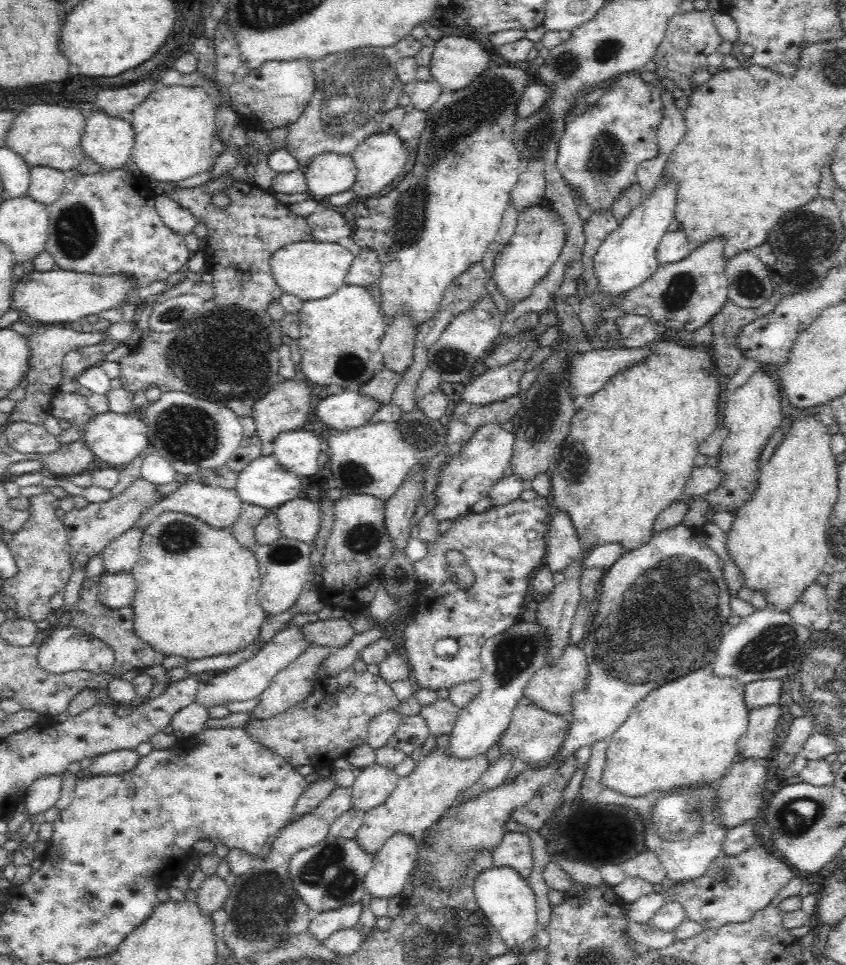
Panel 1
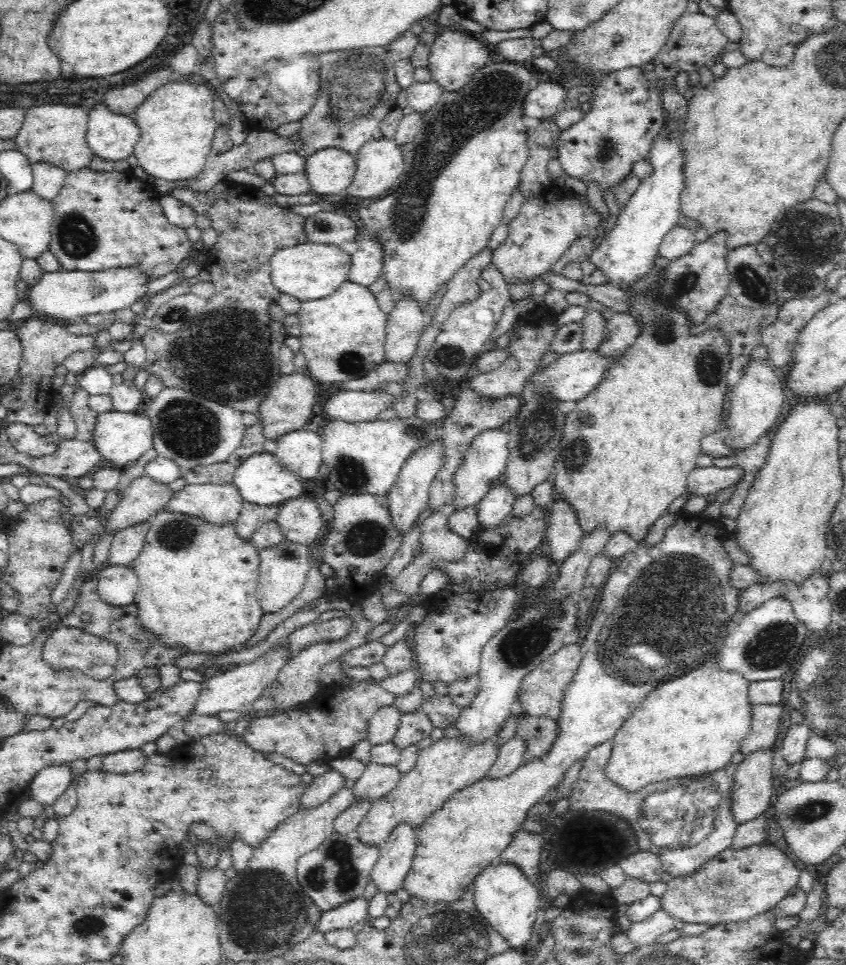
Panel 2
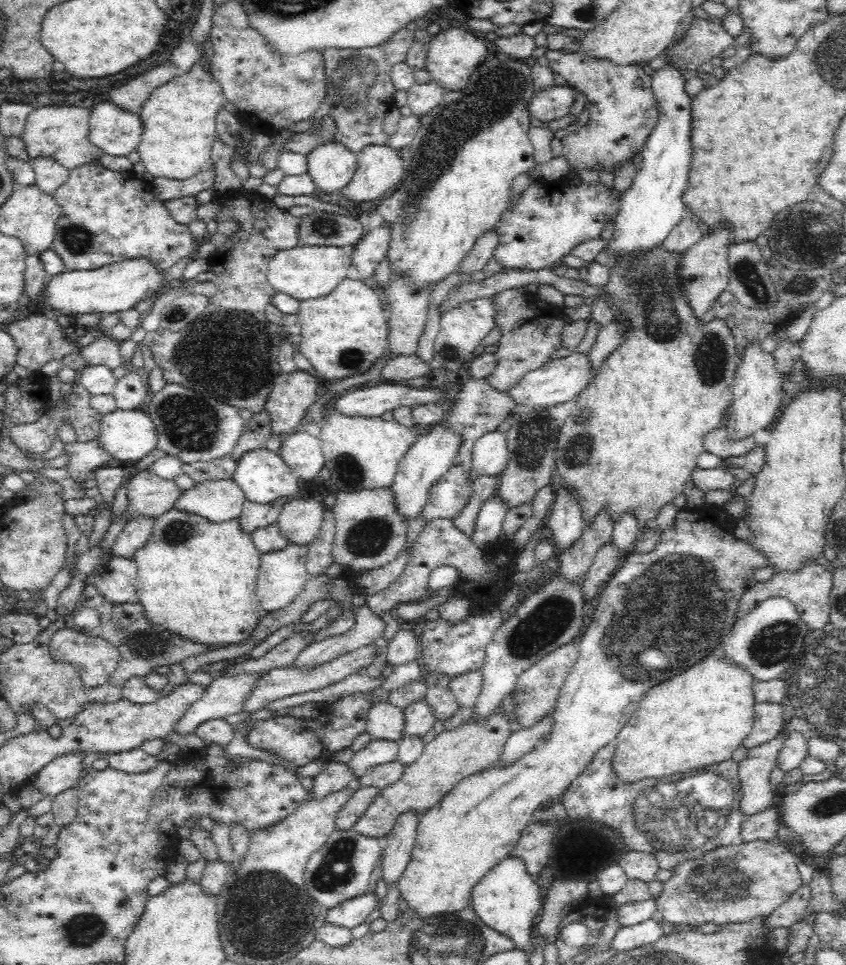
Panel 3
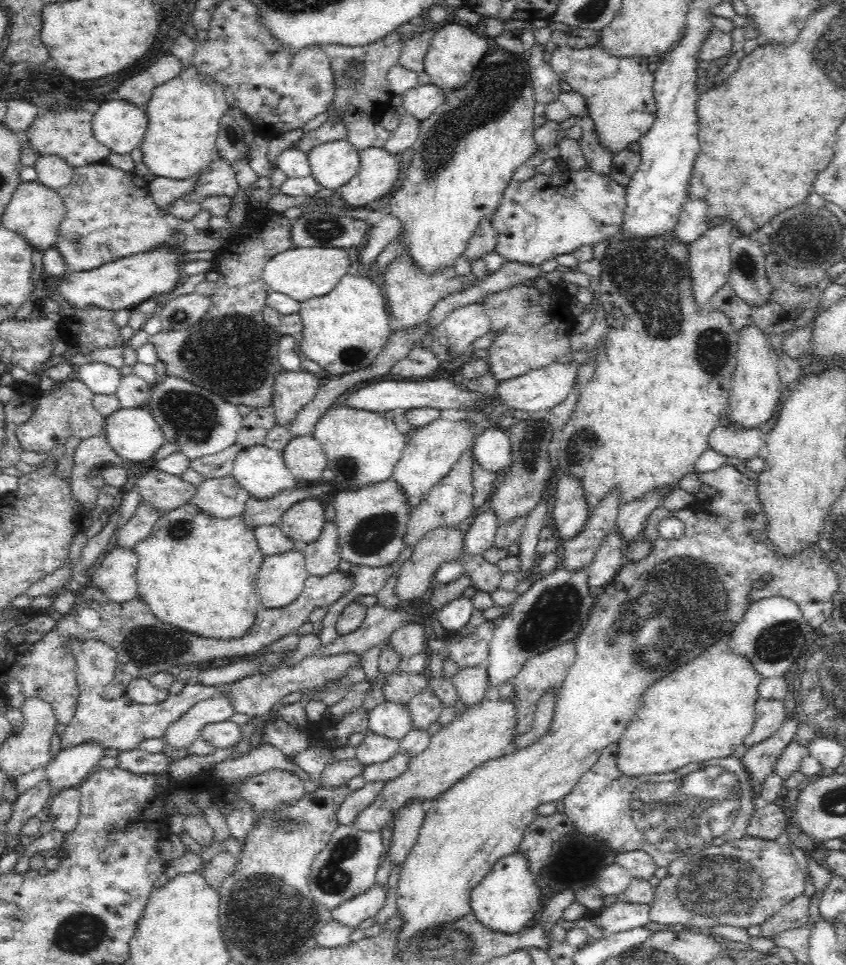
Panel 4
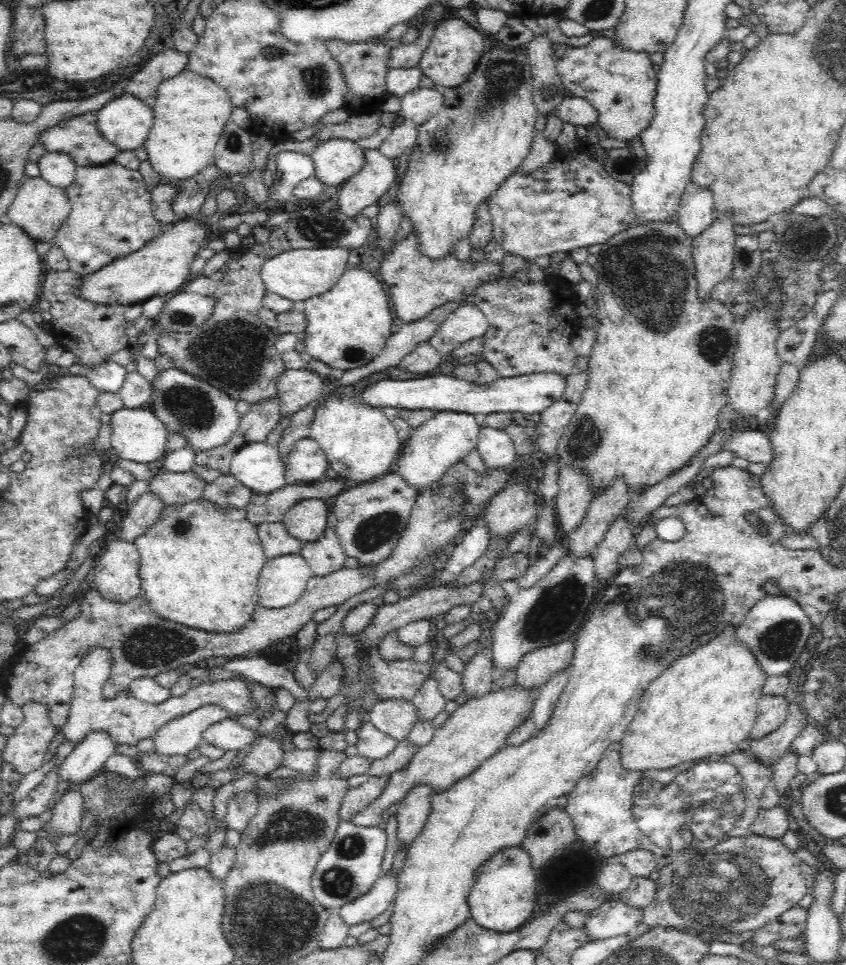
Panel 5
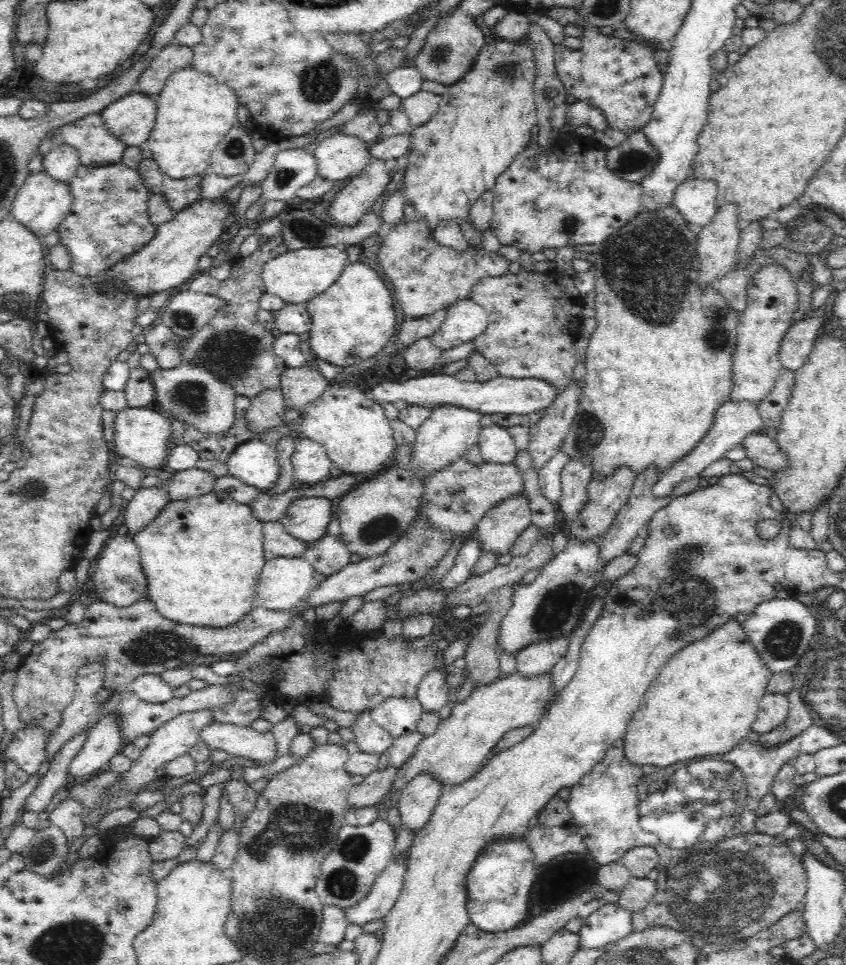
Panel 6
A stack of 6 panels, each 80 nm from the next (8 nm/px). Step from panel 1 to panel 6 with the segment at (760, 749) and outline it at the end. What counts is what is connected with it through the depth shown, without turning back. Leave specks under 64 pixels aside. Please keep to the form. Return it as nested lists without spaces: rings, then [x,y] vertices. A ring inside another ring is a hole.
[[[767,692],[760,700],[760,710],[751,730],[758,734],[774,730],[786,720],[788,713],[789,700],[786,693]]]

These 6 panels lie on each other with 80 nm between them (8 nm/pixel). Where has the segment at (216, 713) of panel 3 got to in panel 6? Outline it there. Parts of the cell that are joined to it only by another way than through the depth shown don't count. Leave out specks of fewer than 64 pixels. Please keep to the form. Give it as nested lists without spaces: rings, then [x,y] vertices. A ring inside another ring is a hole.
[[[208,709],[195,710],[194,712],[182,713],[180,716],[169,720],[164,726],[151,732],[151,739],[148,746],[141,750],[140,756],[131,762],[126,772],[118,773],[118,778],[104,788],[104,792],[98,794],[98,804],[94,808],[82,808],[81,824],[87,827],[96,827],[109,812],[103,810],[102,806],[118,798],[132,798],[152,786],[160,780],[162,766],[167,765],[171,760],[189,752],[194,742],[199,739],[199,732],[210,723],[210,711]]]

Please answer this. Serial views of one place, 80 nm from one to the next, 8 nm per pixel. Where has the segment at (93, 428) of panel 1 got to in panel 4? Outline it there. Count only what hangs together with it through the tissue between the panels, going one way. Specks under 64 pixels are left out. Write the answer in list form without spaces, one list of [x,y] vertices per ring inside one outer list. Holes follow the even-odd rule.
[[[120,408],[104,421],[112,450],[130,462],[142,464],[165,443],[164,433],[151,412],[138,408]]]

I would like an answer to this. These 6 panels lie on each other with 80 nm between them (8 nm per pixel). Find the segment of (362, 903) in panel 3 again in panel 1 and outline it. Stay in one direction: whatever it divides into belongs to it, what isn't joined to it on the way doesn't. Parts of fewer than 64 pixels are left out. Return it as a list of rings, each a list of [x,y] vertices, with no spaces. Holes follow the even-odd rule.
[[[358,901],[346,904],[335,911],[316,912],[308,927],[308,932],[316,940],[323,942],[332,932],[353,928],[364,911],[366,908],[361,901]]]

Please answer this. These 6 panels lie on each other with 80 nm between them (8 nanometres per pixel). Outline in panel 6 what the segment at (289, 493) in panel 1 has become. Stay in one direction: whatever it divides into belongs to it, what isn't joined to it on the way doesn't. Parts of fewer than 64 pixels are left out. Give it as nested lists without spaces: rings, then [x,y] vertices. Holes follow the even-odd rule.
[[[258,439],[239,444],[227,458],[228,474],[240,479],[244,484],[250,484],[262,490],[268,490],[276,484],[280,469],[276,462],[276,446],[266,444]]]

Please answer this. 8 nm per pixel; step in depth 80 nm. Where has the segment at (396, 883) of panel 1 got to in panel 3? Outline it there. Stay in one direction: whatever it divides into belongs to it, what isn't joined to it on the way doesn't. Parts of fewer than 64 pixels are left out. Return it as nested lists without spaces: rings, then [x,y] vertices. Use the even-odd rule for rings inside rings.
[[[415,811],[403,812],[386,836],[387,845],[383,850],[381,868],[383,879],[387,884],[397,882],[400,874],[406,868],[416,844],[420,819],[421,816],[418,816]]]

